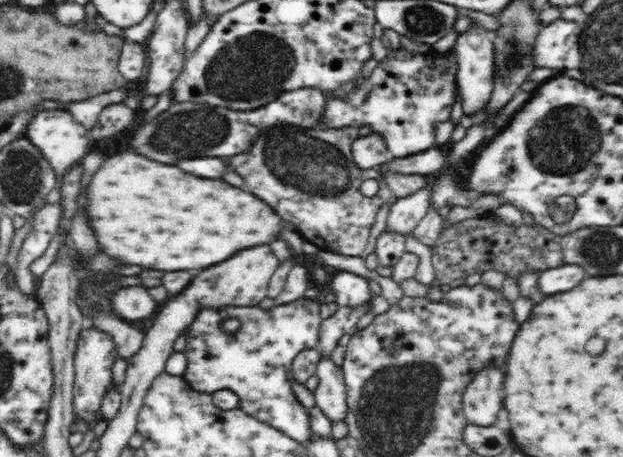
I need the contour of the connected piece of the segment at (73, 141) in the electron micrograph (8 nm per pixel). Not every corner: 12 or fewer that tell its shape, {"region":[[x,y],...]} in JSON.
{"region":[[40,110],[24,136],[62,174],[88,150],[68,110]]}

